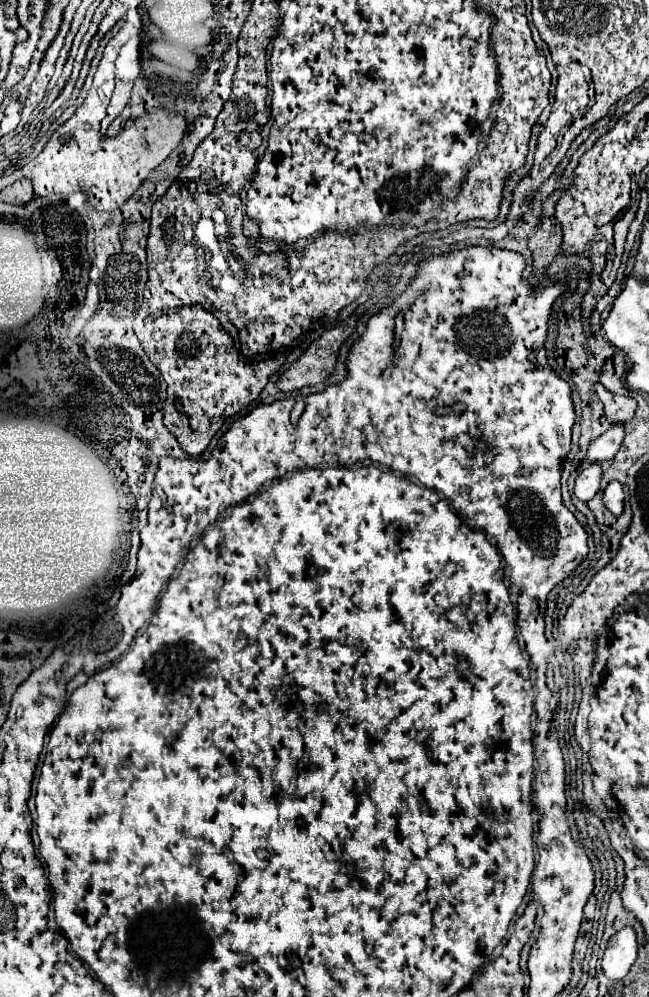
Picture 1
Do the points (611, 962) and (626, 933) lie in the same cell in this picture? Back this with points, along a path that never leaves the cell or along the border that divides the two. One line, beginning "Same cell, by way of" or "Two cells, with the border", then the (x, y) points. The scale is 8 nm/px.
Same cell, by way of (627, 950)

